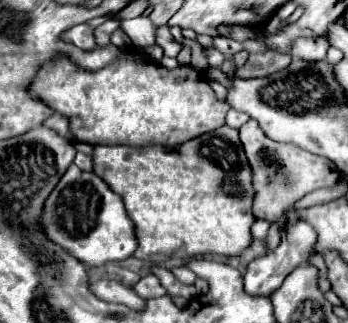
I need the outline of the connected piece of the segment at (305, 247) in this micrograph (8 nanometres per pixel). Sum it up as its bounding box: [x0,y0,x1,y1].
[244,219,318,295]

